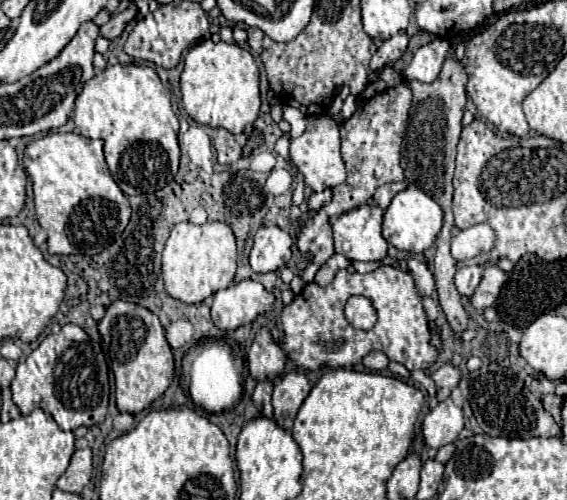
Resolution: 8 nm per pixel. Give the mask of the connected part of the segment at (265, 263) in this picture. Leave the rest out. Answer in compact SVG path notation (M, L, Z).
M263 225L253 239L249 263L255 273L277 271L291 259L293 239L277 225Z

